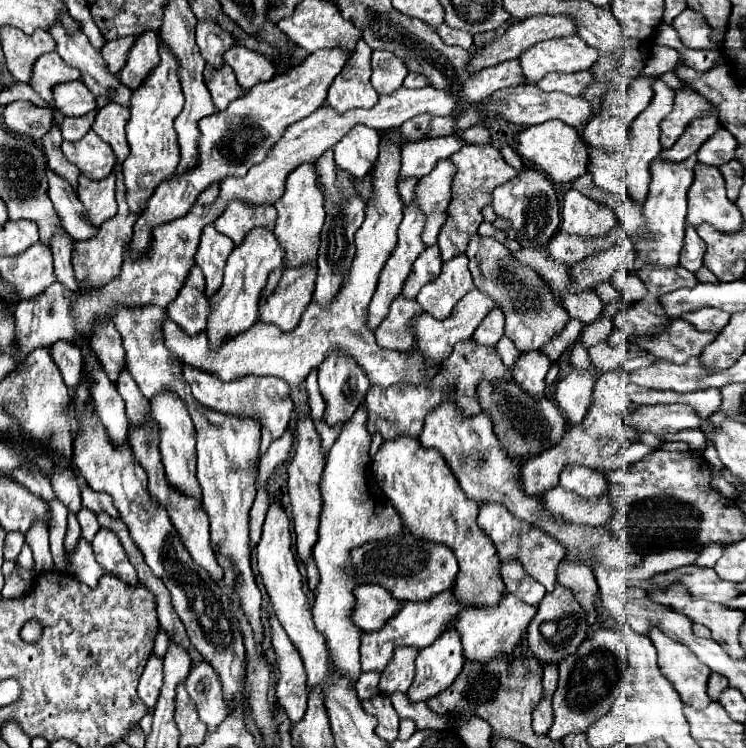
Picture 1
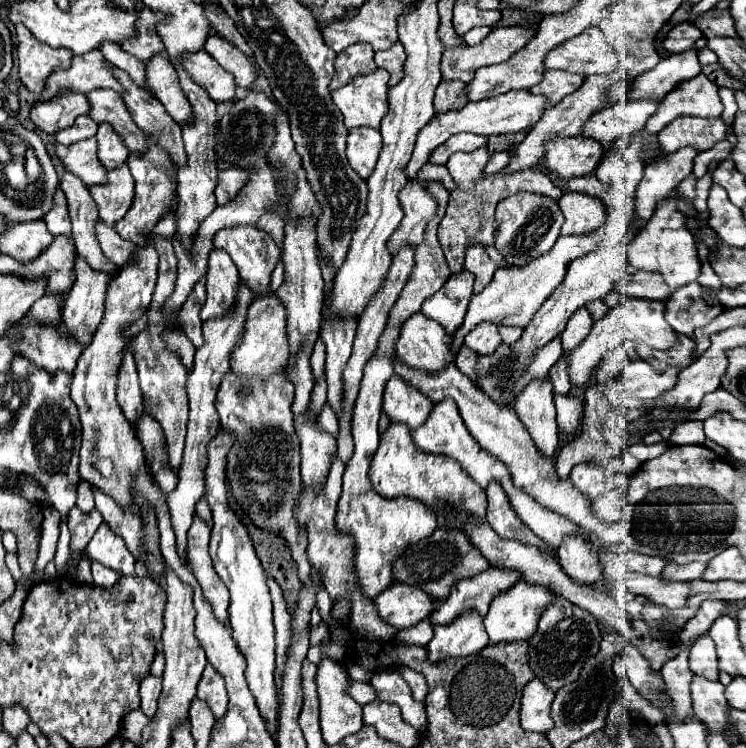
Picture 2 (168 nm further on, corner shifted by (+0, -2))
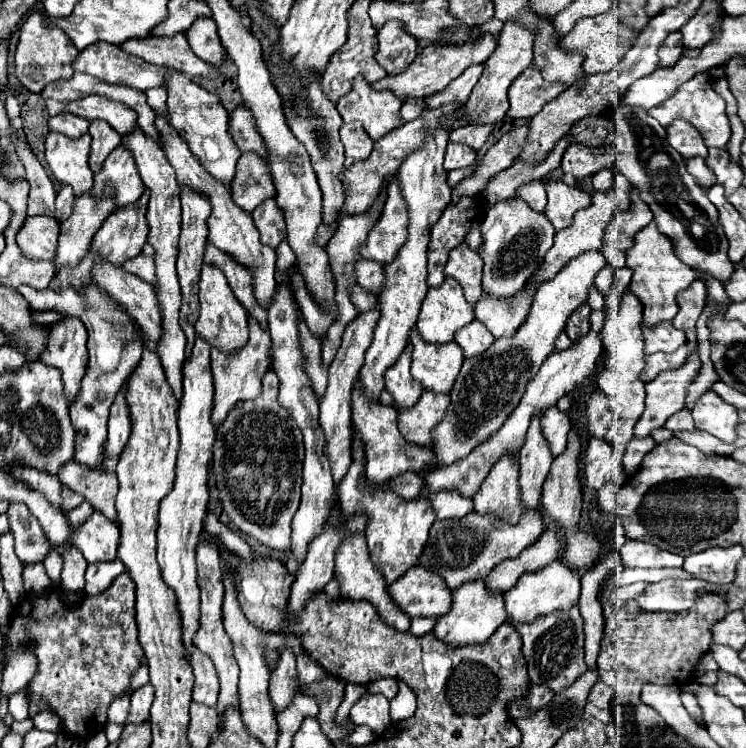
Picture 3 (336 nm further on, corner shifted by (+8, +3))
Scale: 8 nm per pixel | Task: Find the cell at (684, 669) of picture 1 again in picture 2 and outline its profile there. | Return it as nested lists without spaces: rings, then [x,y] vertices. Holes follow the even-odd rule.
[[[693,674],[691,700],[695,716],[707,724],[709,730],[723,730],[727,724],[727,700],[723,696],[719,680],[707,680],[705,676]]]

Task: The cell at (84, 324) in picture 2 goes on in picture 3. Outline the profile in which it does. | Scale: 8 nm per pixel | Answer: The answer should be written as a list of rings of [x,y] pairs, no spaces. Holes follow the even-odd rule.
[[[65,317],[51,327],[49,343],[45,343],[39,357],[41,363],[61,371],[65,399],[71,405],[81,389],[81,379],[87,367],[87,329],[77,317]]]

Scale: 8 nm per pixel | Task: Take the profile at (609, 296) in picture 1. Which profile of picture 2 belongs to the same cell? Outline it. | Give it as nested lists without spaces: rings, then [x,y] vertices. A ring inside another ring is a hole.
[[[593,300],[593,302],[587,304],[587,310],[591,312],[593,320],[601,320],[601,316],[605,316],[605,312],[607,312],[609,308],[607,308],[607,304],[605,304],[603,300]]]

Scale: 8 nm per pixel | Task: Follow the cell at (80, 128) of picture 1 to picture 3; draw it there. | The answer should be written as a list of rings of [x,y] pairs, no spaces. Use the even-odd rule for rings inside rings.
[[[59,113],[55,117],[49,117],[49,129],[59,131],[59,133],[67,135],[69,139],[77,139],[87,133],[89,121],[73,115],[73,113]]]

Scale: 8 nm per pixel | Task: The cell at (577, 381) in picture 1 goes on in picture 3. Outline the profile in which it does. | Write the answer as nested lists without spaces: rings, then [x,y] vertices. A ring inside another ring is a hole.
[[[551,407],[541,417],[541,433],[549,443],[553,457],[561,455],[567,445],[567,433],[571,429],[571,419],[567,413],[561,413],[557,407]]]

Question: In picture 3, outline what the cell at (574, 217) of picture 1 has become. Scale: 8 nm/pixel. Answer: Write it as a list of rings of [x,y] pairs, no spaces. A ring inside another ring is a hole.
[[[547,181],[545,191],[547,191],[545,217],[557,231],[571,225],[575,211],[591,205],[589,193],[585,193],[579,187],[565,185],[563,181]]]

